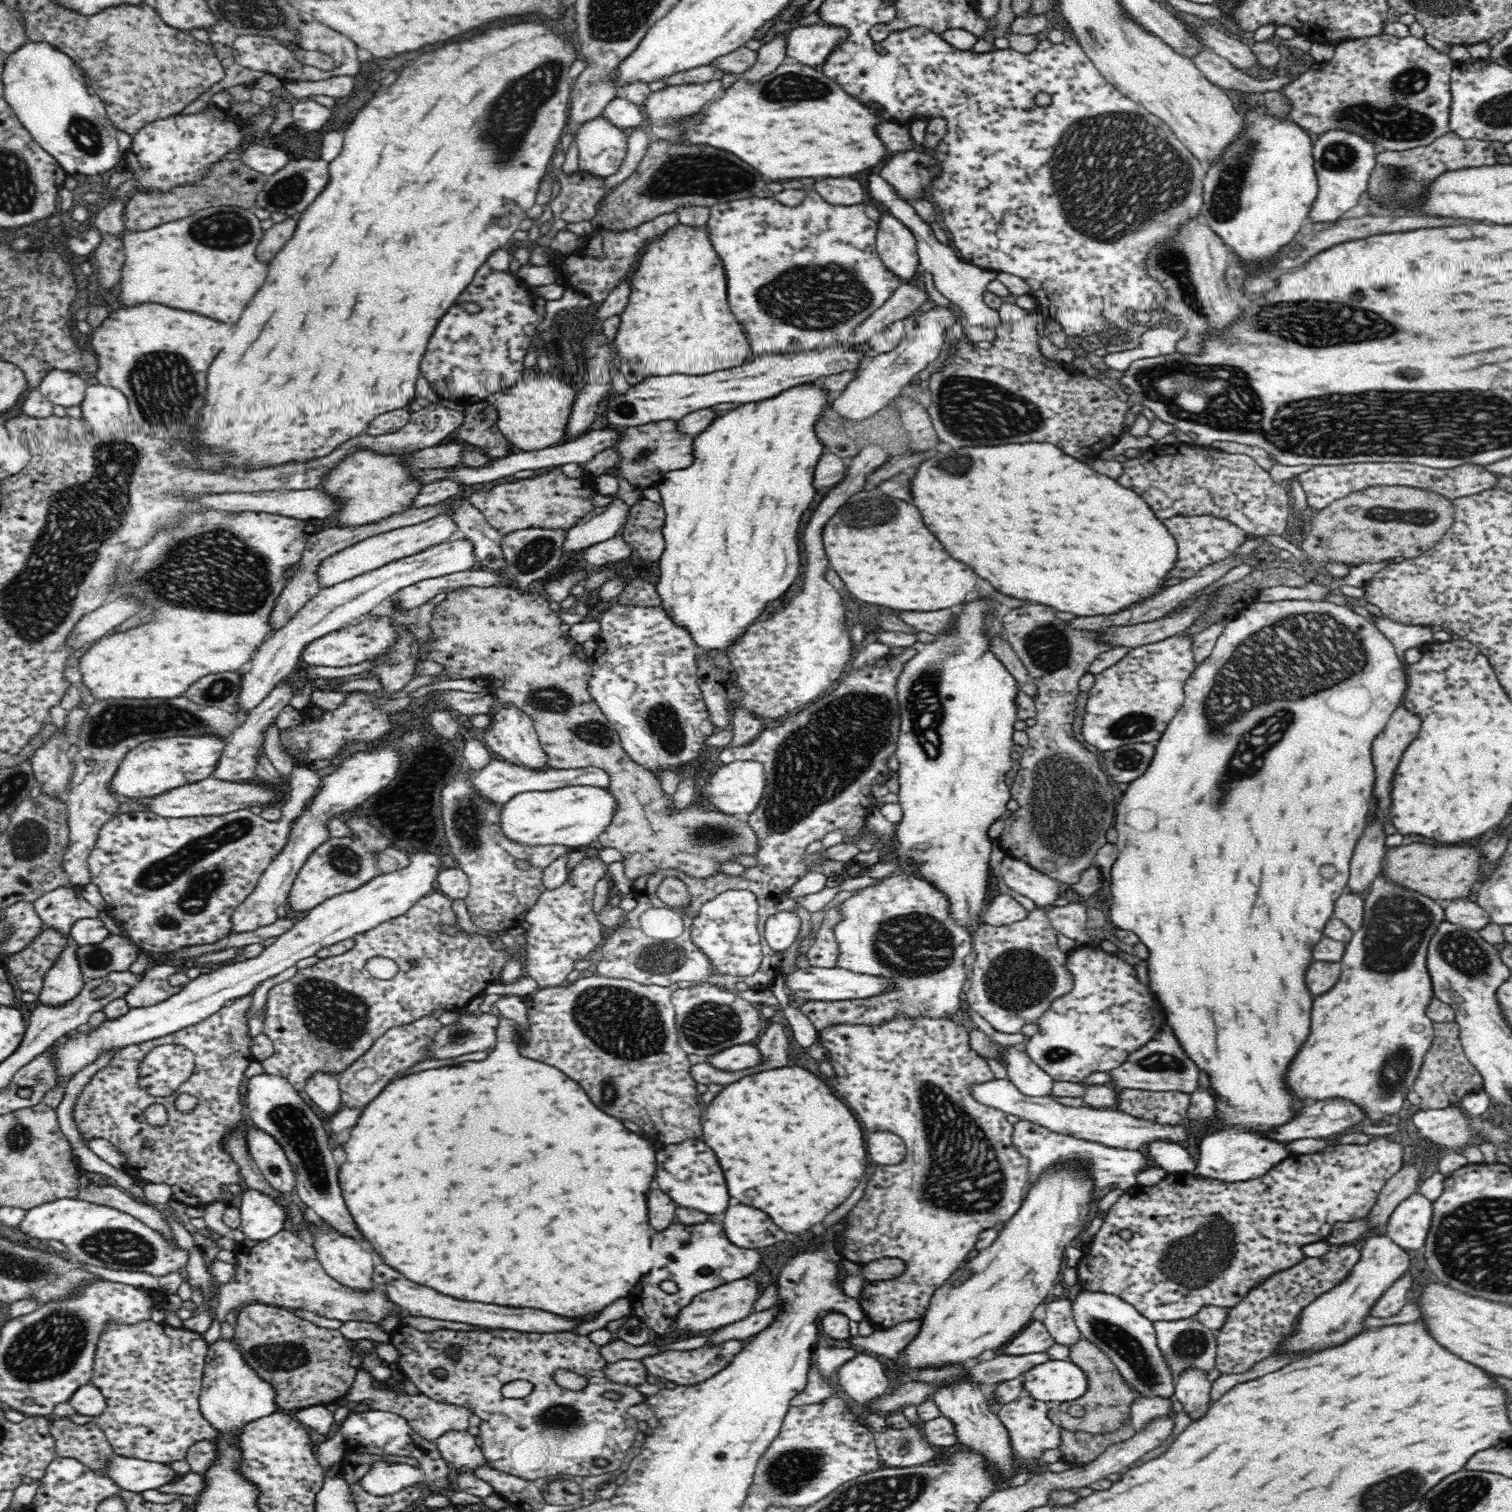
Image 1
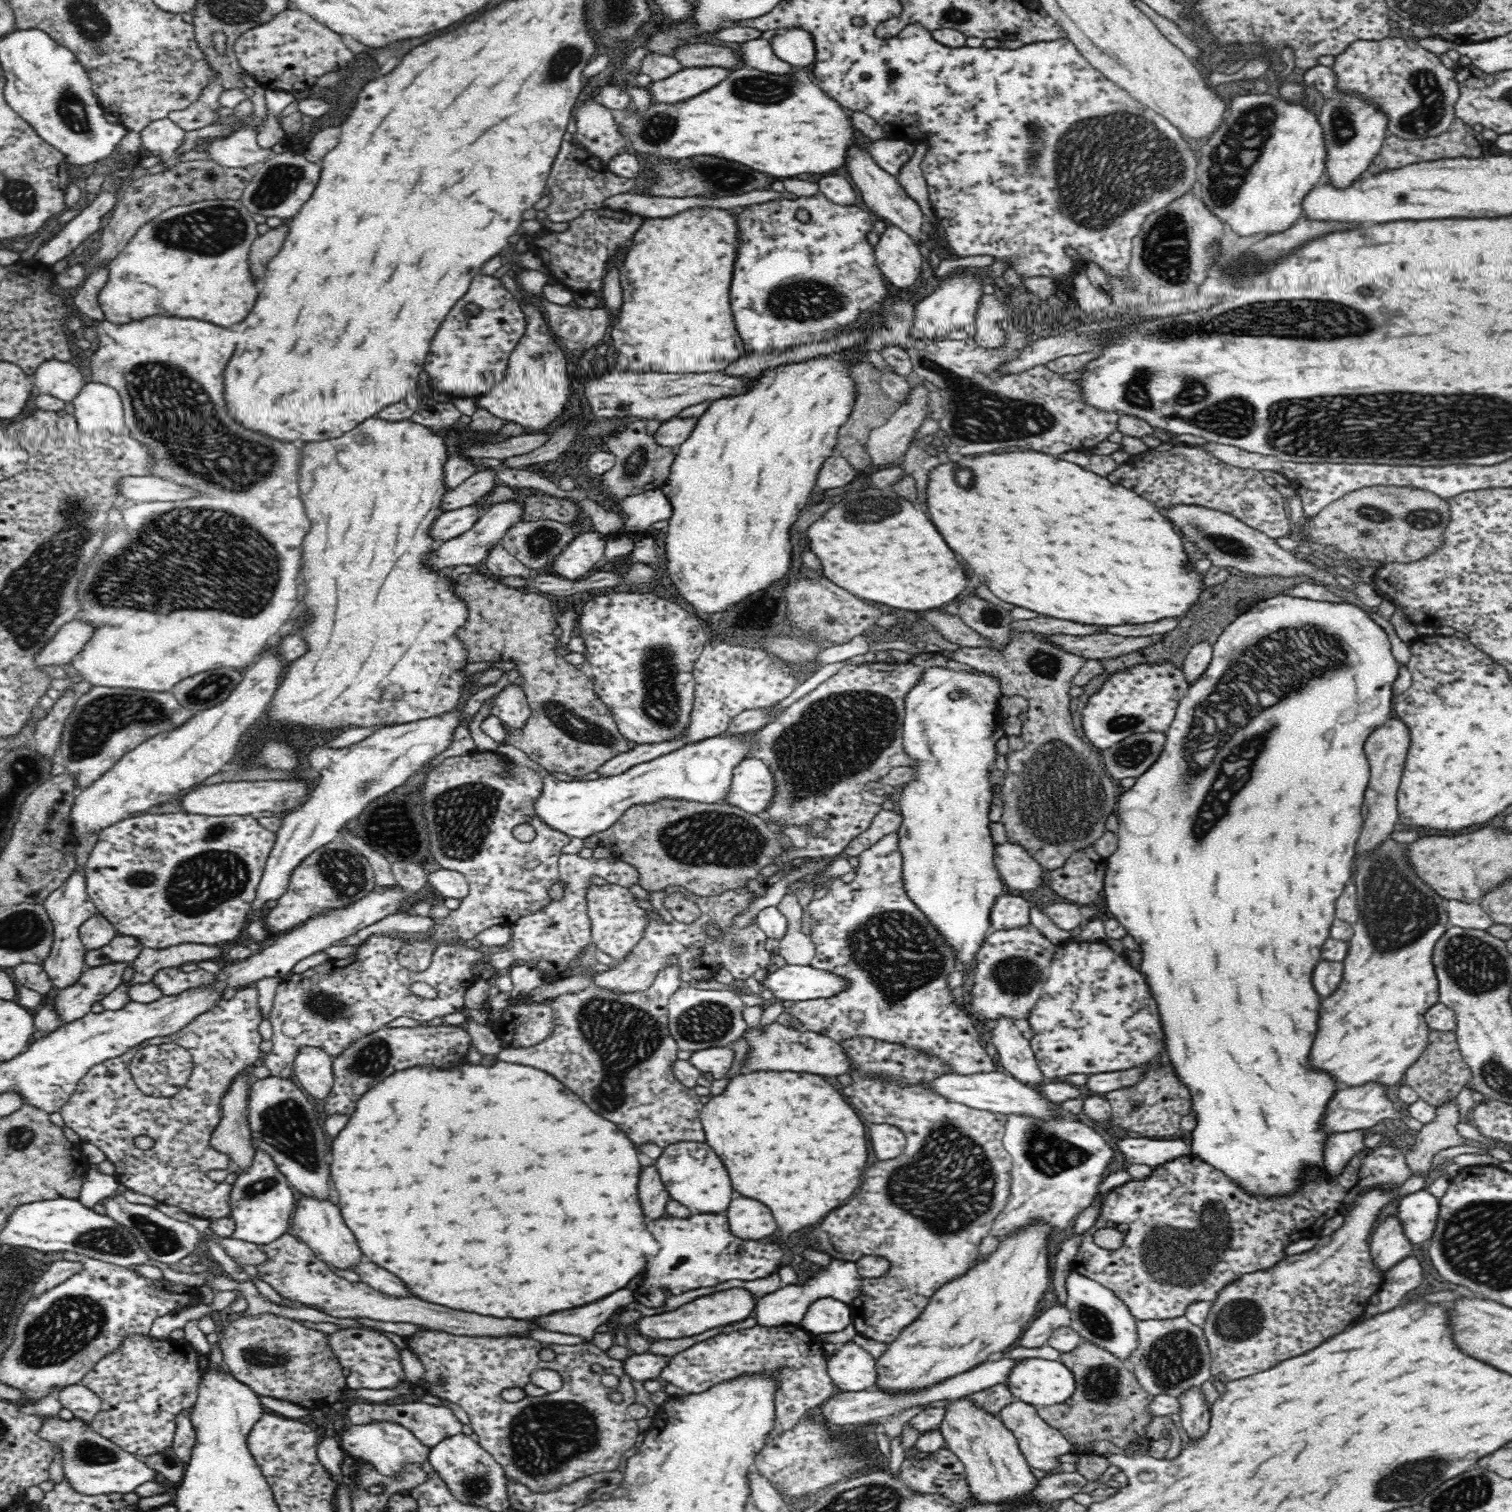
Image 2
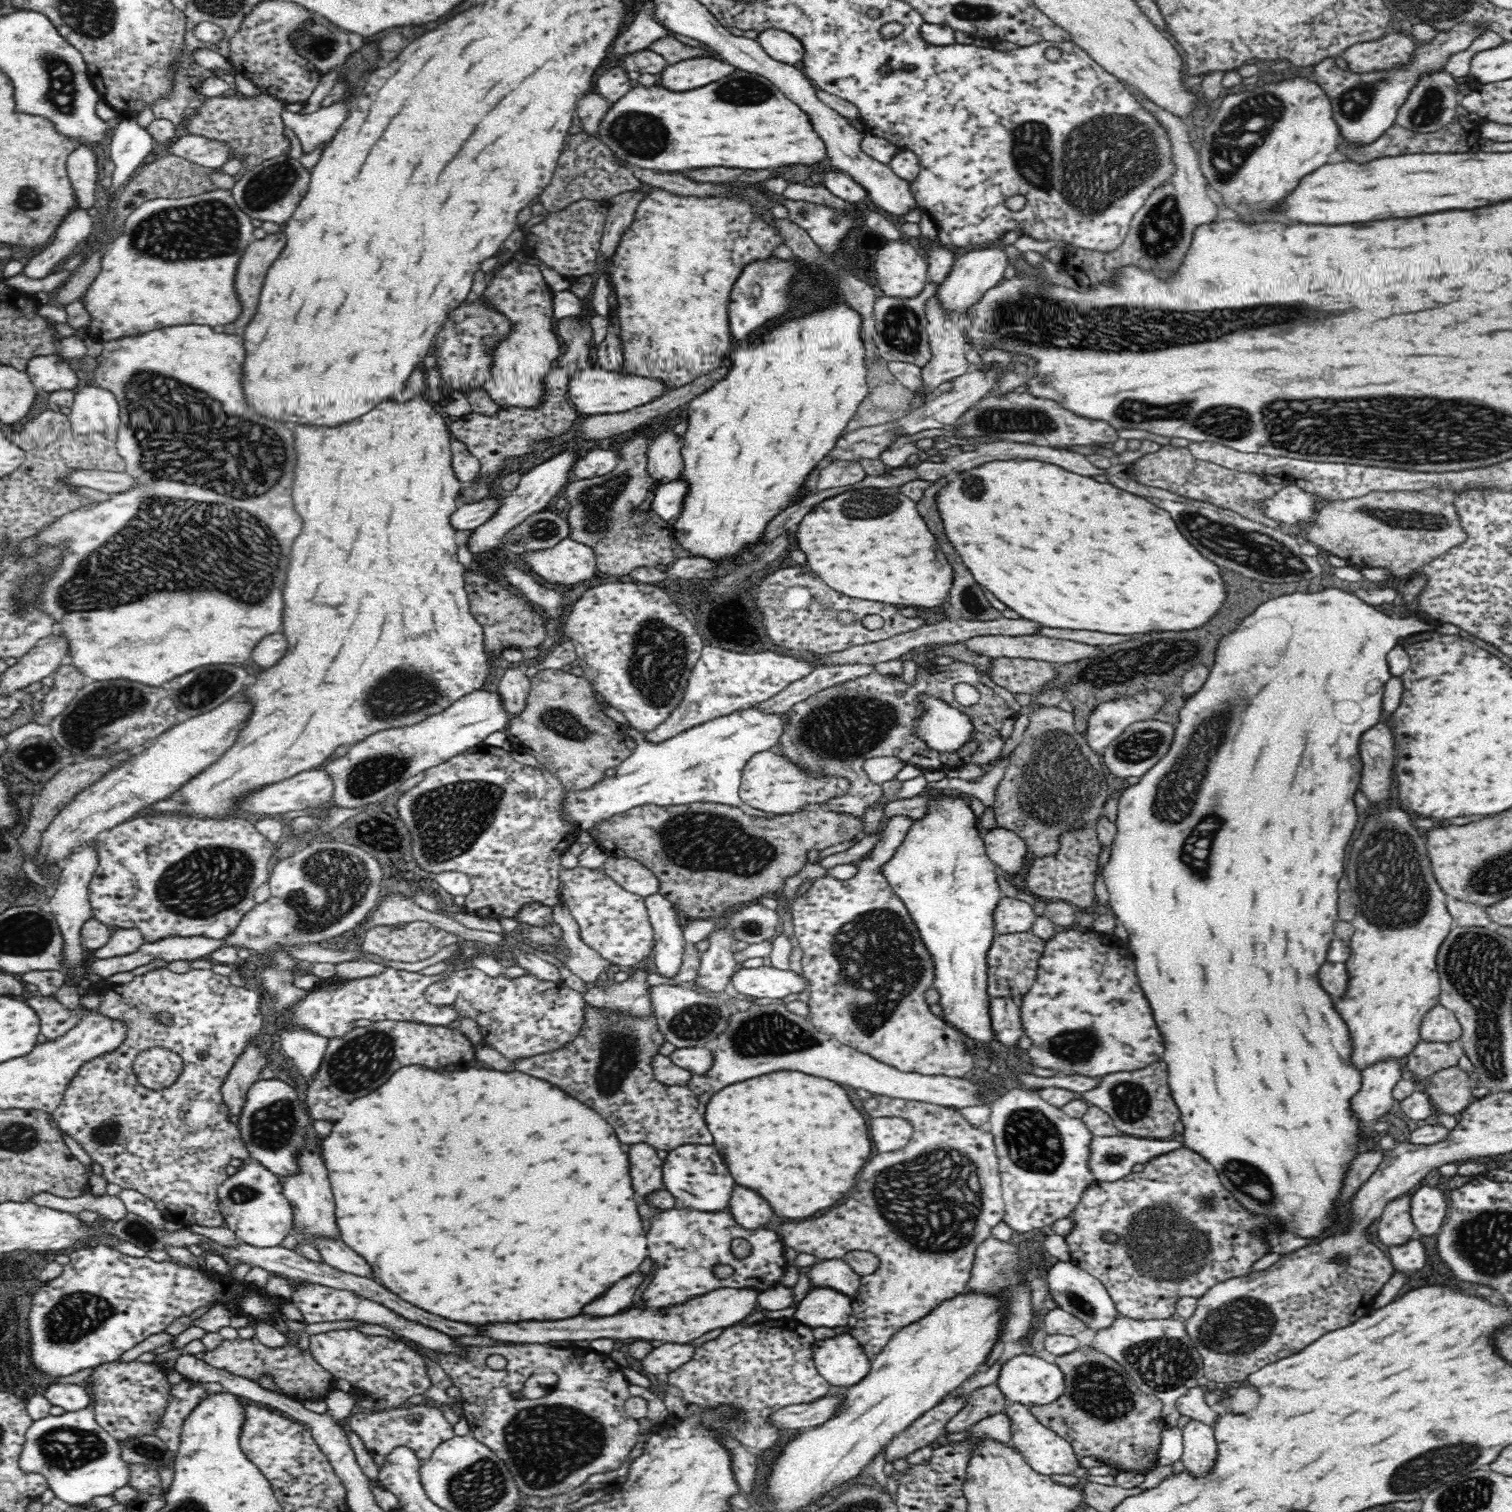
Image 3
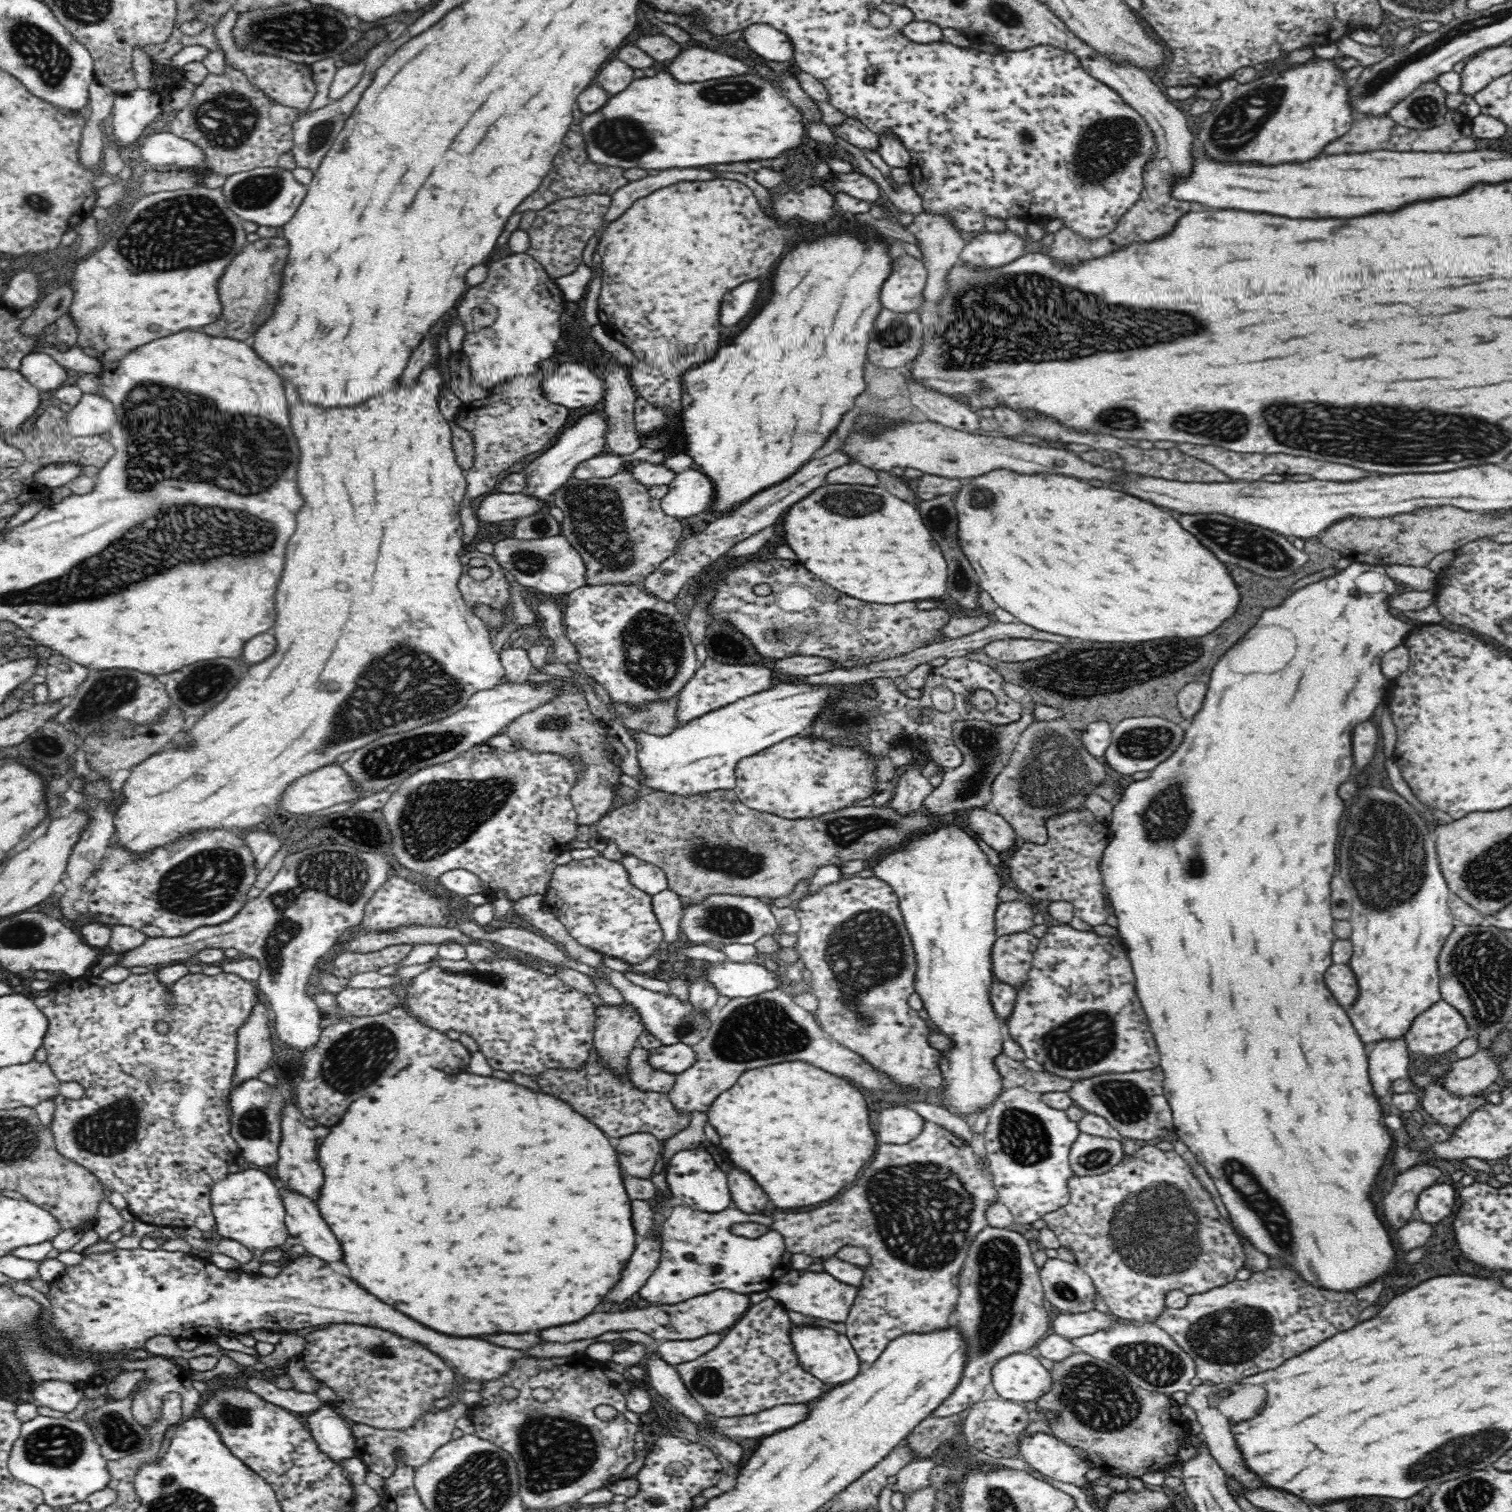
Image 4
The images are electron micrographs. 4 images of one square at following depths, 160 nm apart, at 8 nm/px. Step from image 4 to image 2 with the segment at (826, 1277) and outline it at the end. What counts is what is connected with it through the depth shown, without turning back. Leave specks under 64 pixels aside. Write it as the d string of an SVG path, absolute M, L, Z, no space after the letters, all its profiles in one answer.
M821 1298L808 1306L799 1324L816 1335L840 1332L852 1323L849 1305L835 1298Z

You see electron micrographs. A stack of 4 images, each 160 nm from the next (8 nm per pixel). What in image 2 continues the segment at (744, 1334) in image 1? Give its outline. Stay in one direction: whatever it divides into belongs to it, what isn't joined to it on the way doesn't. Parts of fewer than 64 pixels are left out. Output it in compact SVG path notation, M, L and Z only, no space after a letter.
M834 1260L830 1264L812 1275L810 1275L800 1286L786 1286L786 1288L778 1288L776 1292L756 1298L758 1304L756 1306L757 1324L762 1326L780 1326L780 1324L799 1324L806 1312L808 1306L815 1300L821 1298L835 1298L840 1302L850 1304L860 1294L862 1288L862 1276L858 1273L854 1263L849 1261Z

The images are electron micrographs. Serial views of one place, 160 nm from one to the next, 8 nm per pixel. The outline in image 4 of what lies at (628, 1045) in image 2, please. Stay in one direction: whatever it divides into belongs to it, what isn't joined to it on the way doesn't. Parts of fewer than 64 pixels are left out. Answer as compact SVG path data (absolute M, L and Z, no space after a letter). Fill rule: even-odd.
M668 888L654 894L652 904L654 914L662 925L663 940L669 944L674 944L678 940L678 934L680 934L678 930L680 918L682 918L683 906L680 896ZM595 1054L579 1071L550 1069L534 1078L542 1092L554 1095L570 1105L578 1114L590 1118L608 1138L621 1138L638 1132L654 1135L663 1144L669 1138L684 1130L690 1122L690 1116L674 1111L668 1093L640 1091L636 1089L626 1074L625 1081L618 1081L604 1065L598 1063Z

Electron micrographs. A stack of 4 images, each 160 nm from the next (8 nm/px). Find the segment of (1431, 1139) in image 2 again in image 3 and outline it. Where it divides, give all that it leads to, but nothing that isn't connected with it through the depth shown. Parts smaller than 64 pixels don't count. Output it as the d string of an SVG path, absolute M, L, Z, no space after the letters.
M1454 1065L1432 1074L1425 1092L1442 1112L1454 1116L1471 1103L1473 1090L1480 1086L1474 1070L1468 1072Z

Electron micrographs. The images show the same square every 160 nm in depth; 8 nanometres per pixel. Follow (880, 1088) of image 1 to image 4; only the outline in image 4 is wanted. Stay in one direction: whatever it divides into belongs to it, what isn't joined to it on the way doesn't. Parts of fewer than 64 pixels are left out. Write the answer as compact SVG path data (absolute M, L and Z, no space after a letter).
M925 1121L925 1126L915 1141L908 1142L905 1147L882 1147L882 1150L876 1150L874 1160L868 1164L868 1168L860 1174L860 1178L856 1180L856 1184L840 1194L838 1198L834 1198L830 1204L820 1206L812 1212L778 1212L774 1214L774 1230L777 1230L785 1240L785 1247L792 1254L808 1254L818 1260L832 1257L834 1252L838 1252L842 1246L850 1245L860 1248L866 1248L866 1252L870 1254L870 1263L865 1267L863 1281L859 1287L859 1291L854 1301L854 1306L850 1309L849 1315L845 1320L846 1333L852 1348L858 1355L860 1361L860 1369L868 1368L882 1354L882 1351L899 1336L910 1333L931 1333L937 1330L947 1329L951 1326L949 1318L954 1312L957 1303L958 1292L958 1272L962 1268L962 1262L968 1254L968 1246L972 1244L974 1236L980 1230L988 1226L986 1221L986 1208L995 1201L999 1201L996 1188L993 1186L992 1173L990 1171L981 1170L981 1158L974 1155L973 1149L966 1146L960 1138L953 1136L948 1130L944 1130L942 1126L936 1126L934 1122Z

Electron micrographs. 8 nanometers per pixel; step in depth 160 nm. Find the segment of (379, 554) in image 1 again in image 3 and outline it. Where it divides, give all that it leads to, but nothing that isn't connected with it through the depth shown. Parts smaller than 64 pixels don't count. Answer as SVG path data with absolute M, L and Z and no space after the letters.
M486 498L480 502L460 503L450 516L451 525L458 530L474 530L487 523L500 508L501 500Z

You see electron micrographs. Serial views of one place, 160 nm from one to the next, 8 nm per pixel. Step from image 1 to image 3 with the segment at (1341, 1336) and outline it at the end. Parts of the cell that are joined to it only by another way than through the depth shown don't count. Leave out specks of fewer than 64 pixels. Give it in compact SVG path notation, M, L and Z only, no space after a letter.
M1415 1190L1400 1196L1386 1204L1380 1215L1378 1236L1386 1246L1406 1244L1410 1238L1415 1238L1415 1224L1411 1215L1411 1200Z

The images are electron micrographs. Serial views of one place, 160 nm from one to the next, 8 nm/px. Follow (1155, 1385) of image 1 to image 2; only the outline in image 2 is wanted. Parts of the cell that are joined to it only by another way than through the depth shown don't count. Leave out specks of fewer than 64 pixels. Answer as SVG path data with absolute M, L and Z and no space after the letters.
M1072 1270L1068 1272L1065 1289L1067 1293L1066 1306L1071 1314L1070 1327L1088 1339L1090 1343L1105 1348L1114 1356L1122 1360L1128 1358L1130 1352L1138 1346L1138 1335L1136 1335L1137 1319L1130 1313L1126 1303L1099 1282Z

